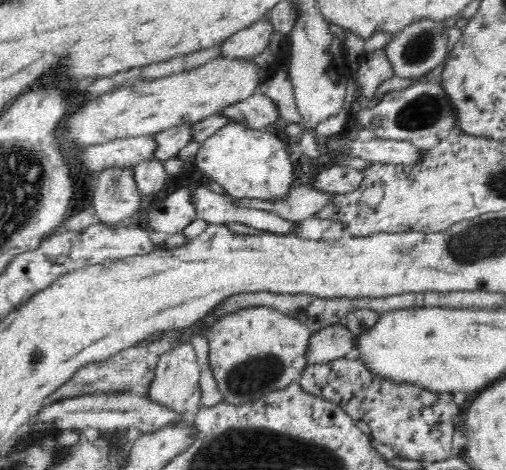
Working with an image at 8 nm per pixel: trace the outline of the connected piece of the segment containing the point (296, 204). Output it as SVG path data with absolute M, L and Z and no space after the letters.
M295 186L293 192L288 192L287 198L276 201L265 201L263 199L235 198L235 206L243 208L256 208L277 214L285 220L297 222L306 218L314 217L335 194L321 192L309 186Z

